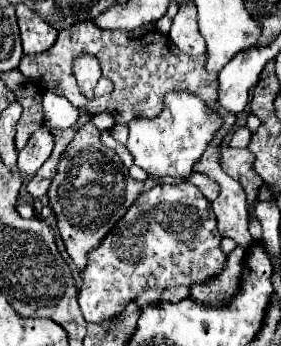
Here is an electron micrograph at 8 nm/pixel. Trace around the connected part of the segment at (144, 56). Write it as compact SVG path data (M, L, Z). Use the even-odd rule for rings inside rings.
M87 20L67 30L61 30L55 46L47 50L47 54L23 56L19 70L25 78L35 80L41 90L49 90L59 96L65 96L77 108L87 106L93 114L111 112L117 124L129 124L131 118L137 118L137 116L155 118L163 108L163 96L167 90L189 90L201 96L203 100L209 100L209 104L215 104L219 74L205 70L205 62L207 62L205 56L207 54L187 56L179 52L179 48L169 40L169 36L157 30L151 30L141 38L131 40L125 30L97 30L93 22ZM81 54L95 56L99 60L101 74L113 80L115 88L121 88L121 90L113 90L111 94L105 94L87 102L79 92L77 80L73 76L73 60Z

